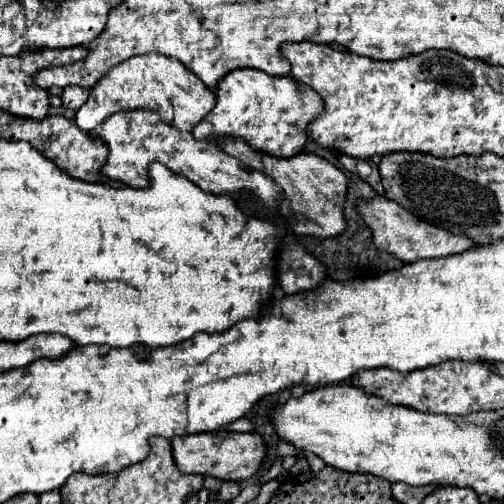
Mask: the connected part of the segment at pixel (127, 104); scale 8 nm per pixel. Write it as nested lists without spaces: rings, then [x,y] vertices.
[[[136,55],[114,69],[110,69],[90,91],[90,99],[76,113],[76,125],[82,131],[92,131],[104,119],[118,111],[148,109],[158,113],[164,123],[174,125],[180,131],[192,131],[214,107],[216,95],[202,85],[192,71],[188,71],[178,59],[166,59],[162,55]]]

